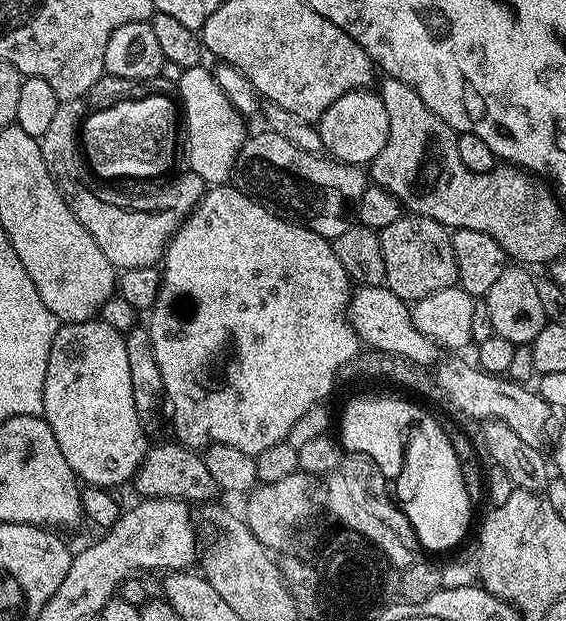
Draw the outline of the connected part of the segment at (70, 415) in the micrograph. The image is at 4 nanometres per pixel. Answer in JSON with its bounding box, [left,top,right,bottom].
[43,320,149,488]

